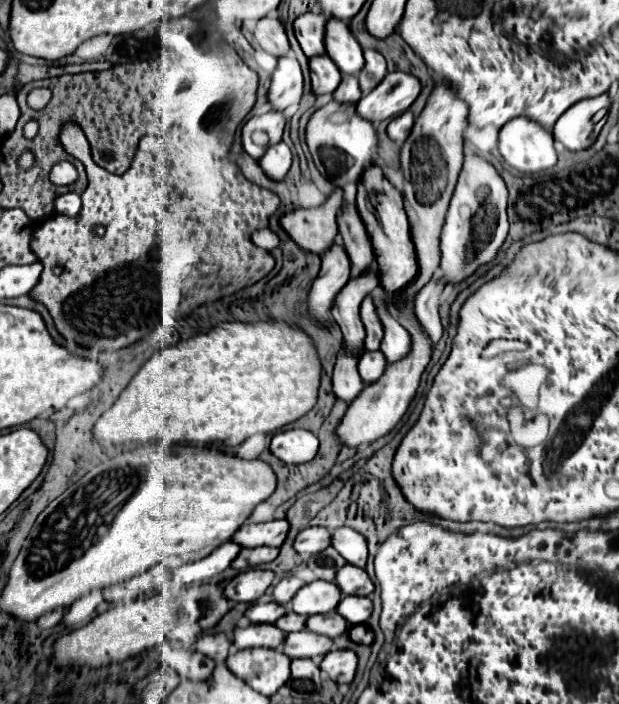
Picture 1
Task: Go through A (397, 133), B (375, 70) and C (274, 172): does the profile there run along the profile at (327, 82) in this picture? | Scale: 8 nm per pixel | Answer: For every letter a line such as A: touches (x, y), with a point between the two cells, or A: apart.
A: apart
B: apart
C: apart

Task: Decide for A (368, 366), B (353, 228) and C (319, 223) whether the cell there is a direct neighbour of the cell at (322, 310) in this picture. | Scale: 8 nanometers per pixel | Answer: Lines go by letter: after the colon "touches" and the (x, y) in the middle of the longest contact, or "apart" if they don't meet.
A: apart
B: touches (345, 251)
C: touches (328, 246)

